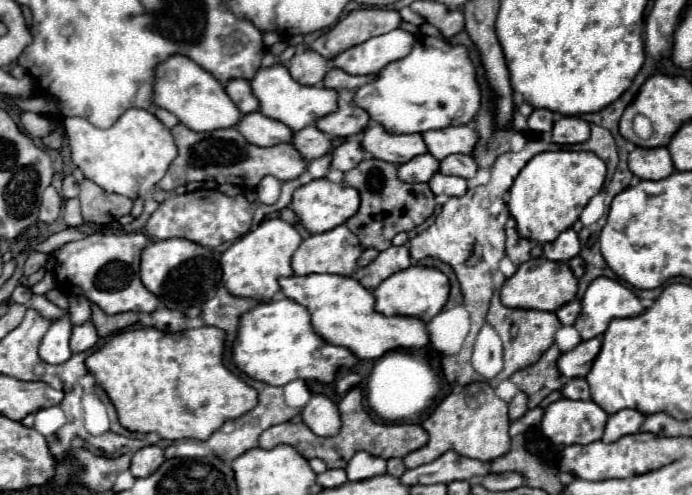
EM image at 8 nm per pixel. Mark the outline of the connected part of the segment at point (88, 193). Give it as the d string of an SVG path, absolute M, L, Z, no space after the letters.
M86 178L80 182L78 200L82 204L84 220L94 222L94 224L108 224L108 222L120 220L122 216L130 214L130 210L132 210L130 198L124 198L118 194L108 194L98 184L94 184L92 180L86 180Z

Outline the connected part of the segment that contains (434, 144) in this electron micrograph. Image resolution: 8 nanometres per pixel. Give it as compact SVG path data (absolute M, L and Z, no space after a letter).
M450 126L442 130L430 130L424 132L424 142L428 146L428 152L444 160L450 154L470 154L478 142L478 132L472 126Z

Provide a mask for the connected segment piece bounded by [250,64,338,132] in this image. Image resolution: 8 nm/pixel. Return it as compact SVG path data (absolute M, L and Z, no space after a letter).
M274 64L270 68L260 68L258 76L254 76L254 80L250 82L254 88L254 94L260 100L260 112L264 116L270 116L274 120L284 122L286 126L290 126L294 132L316 124L316 120L320 120L326 114L336 112L338 108L338 92L332 88L324 88L324 86L304 86L298 84L288 68L284 64Z

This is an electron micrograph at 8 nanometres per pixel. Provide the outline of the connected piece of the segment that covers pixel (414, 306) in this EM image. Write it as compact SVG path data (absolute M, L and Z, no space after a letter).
M410 266L406 270L396 272L394 276L386 278L376 290L376 310L384 316L414 316L424 322L430 322L446 304L450 294L450 282L444 272L438 268L426 266Z

